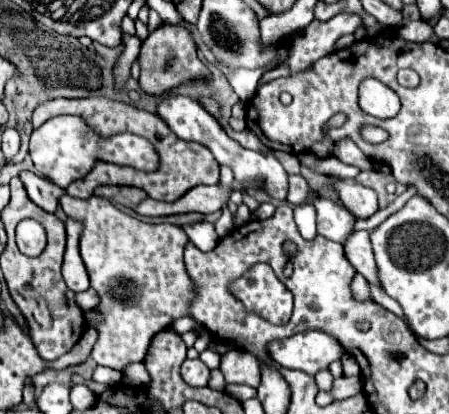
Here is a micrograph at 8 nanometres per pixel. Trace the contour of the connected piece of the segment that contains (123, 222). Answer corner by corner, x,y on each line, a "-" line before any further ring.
65,194
61,198
61,208
69,218
83,224
79,238
81,258
91,288
99,294
99,304
95,308
97,316
85,312
87,328
97,330
91,358
101,366
119,370
123,374
121,386
133,394
135,384
125,376
125,368
145,360
153,336
167,330
173,320
187,316
189,302
195,296
193,282
187,276
183,262
187,234
173,224
145,224
99,196
81,200

